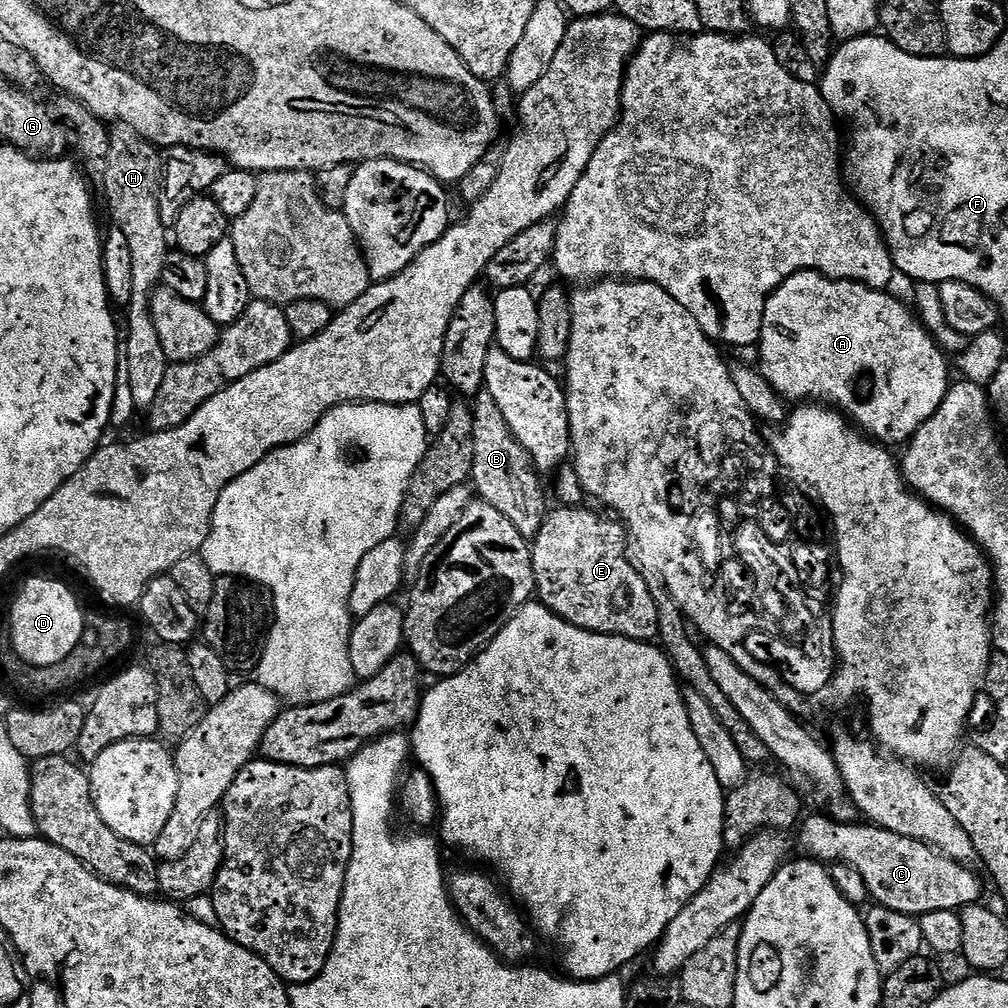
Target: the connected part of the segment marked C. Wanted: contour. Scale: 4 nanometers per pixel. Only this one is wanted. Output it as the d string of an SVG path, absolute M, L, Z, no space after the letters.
M816 814L820 816L808 816L805 815L803 819L799 821L798 833L800 832L800 848L805 857L813 860L819 860L821 864L827 866L829 864L837 864L838 862L846 862L850 866L854 866L854 870L858 870L858 874L862 876L862 882L866 884L866 890L869 897L877 905L889 908L890 911L894 911L898 916L907 916L911 918L919 918L926 914L934 914L934 910L950 910L951 912L957 911L971 904L977 903L981 899L980 896L980 880L972 872L967 872L969 869L965 865L957 864L955 860L948 859L942 853L937 852L936 849L929 847L928 844L918 842L914 838L906 838L902 834L890 834L890 830L885 828L878 828L871 822L853 822L850 824L839 824L836 820L832 819L826 814Z

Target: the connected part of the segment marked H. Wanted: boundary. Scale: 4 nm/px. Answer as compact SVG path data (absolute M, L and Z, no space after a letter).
M116 126L111 129L108 141L110 154L106 158L106 174L102 177L104 184L104 200L108 203L108 212L112 215L111 223L122 230L127 245L130 246L131 273L133 274L134 294L126 305L128 321L122 324L122 355L127 361L127 377L133 394L133 406L136 410L147 410L154 406L154 398L158 398L158 390L166 378L169 361L166 350L162 350L162 342L158 339L158 330L154 330L154 320L150 314L152 293L160 284L162 262L170 251L170 236L160 218L160 186L162 183L162 152L149 140L144 140L132 128Z

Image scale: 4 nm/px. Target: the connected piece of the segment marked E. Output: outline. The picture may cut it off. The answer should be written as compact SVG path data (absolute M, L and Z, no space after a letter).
M560 506L557 509L557 512L549 511L545 515L538 534L531 537L530 540L532 574L536 583L535 595L538 597L539 603L546 605L554 615L561 616L566 622L570 622L587 632L597 632L603 636L621 636L627 640L655 641L658 637L658 606L650 594L647 579L642 575L640 568L626 555L626 531L624 524L617 522L615 519L612 519L613 521L603 520L602 517L595 516L592 512L587 512L587 507L584 506Z

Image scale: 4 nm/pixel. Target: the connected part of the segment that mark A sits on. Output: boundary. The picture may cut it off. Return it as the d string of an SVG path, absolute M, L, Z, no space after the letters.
M795 272L790 278L786 278L773 290L768 301L764 304L764 317L760 327L760 359L758 367L760 373L774 386L774 390L785 401L800 400L796 402L819 402L824 406L831 406L839 410L849 421L854 422L859 431L867 434L871 439L885 445L907 445L912 435L928 421L942 406L942 398L948 393L950 379L948 380L948 364L941 345L937 344L935 336L920 323L919 319L904 304L899 304L892 296L887 296L887 291L878 288L867 288L865 284L855 284L849 280L831 280L828 276L822 276L818 272Z

